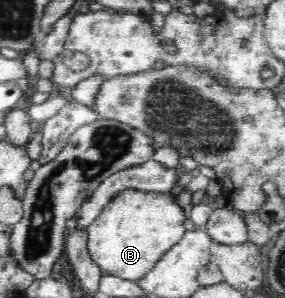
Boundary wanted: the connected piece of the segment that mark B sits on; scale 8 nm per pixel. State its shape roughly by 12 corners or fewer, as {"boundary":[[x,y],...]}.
{"boundary":[[117,191],[88,224],[105,272],[139,281],[186,231],[177,191]]}

